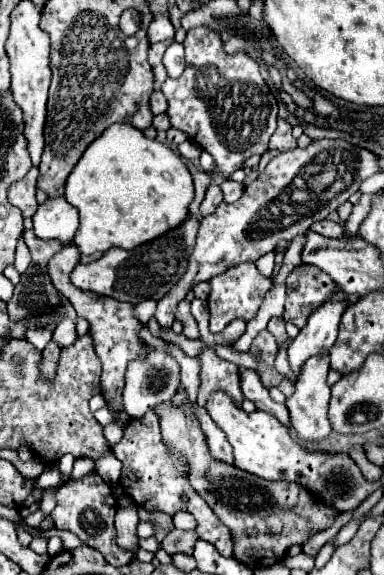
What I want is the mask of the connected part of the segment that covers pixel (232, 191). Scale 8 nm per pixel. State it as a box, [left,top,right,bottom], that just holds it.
[220,181,244,203]

